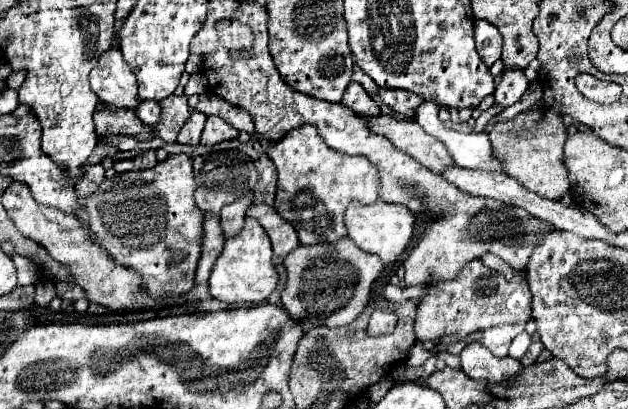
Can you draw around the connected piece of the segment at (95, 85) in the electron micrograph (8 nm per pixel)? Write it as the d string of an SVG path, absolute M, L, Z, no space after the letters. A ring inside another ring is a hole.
M115 47L99 57L97 67L91 69L89 83L95 95L107 105L133 109L139 103L135 75L131 67L127 67L121 51Z

